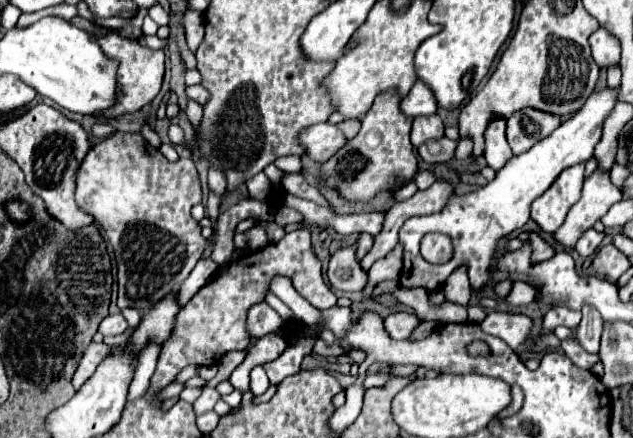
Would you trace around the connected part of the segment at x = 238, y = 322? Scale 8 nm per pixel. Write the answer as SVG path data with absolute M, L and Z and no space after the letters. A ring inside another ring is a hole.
M294 230L282 240L268 244L258 252L248 252L242 260L230 262L219 269L210 284L200 288L194 298L178 312L174 330L170 338L162 344L158 366L152 376L148 392L158 392L170 382L176 374L188 366L212 366L230 350L244 350L250 344L250 334L246 332L246 312L252 304L264 300L272 276L284 274L292 280L294 288L302 298L306 298L314 308L330 308L336 304L336 296L330 286L324 282L320 272L320 262L310 246L308 230ZM240 274L240 278L238 278Z

